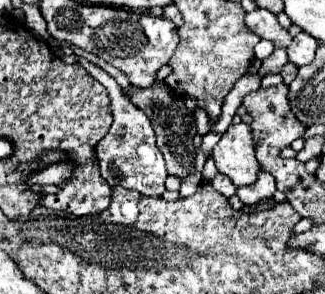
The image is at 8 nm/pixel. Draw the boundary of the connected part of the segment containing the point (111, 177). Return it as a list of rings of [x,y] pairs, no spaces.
[[[76,58],[74,64],[82,66],[88,70],[88,74],[92,78],[96,78],[110,94],[112,98],[112,114],[114,114],[114,122],[112,128],[108,130],[108,134],[98,142],[96,146],[96,156],[98,156],[98,166],[100,166],[100,174],[102,178],[110,184],[110,186],[124,186],[130,190],[138,190],[144,196],[162,196],[164,188],[164,180],[166,180],[166,166],[164,166],[164,156],[162,152],[156,148],[156,134],[152,130],[150,120],[146,118],[146,114],[142,114],[142,110],[138,110],[124,94],[122,88],[116,84],[116,80],[112,76],[108,76],[104,70],[96,68],[94,64],[90,64],[86,58]]]

